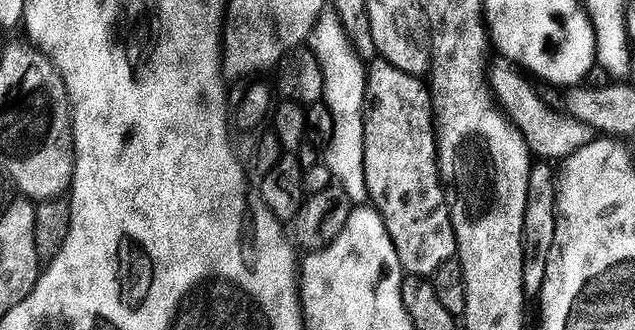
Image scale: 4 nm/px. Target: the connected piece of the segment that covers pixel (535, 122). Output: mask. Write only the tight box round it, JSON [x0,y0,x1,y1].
[490,64,594,160]

